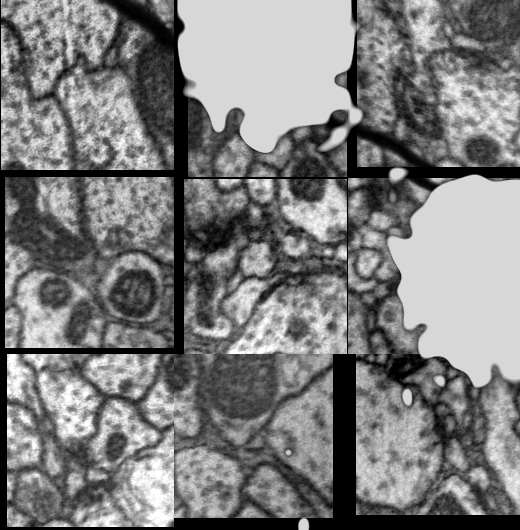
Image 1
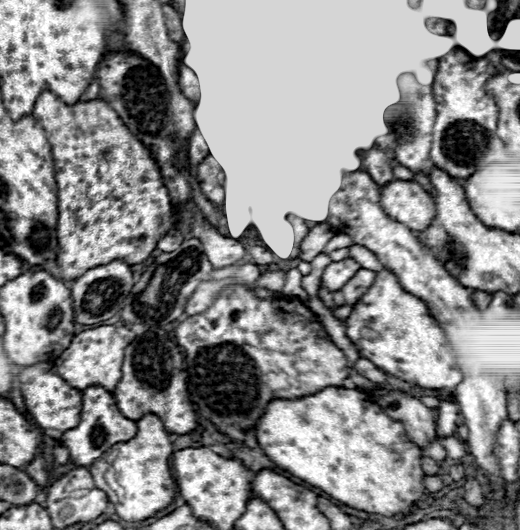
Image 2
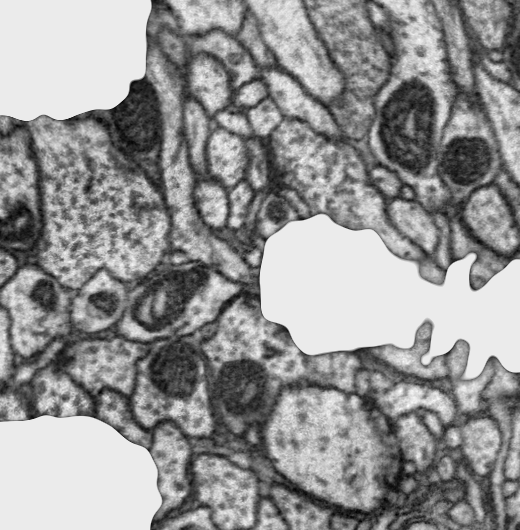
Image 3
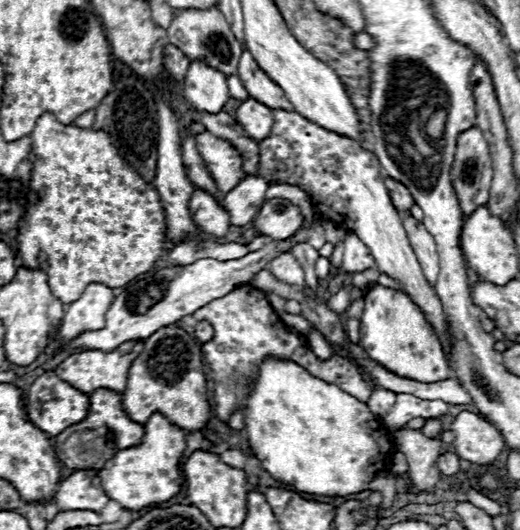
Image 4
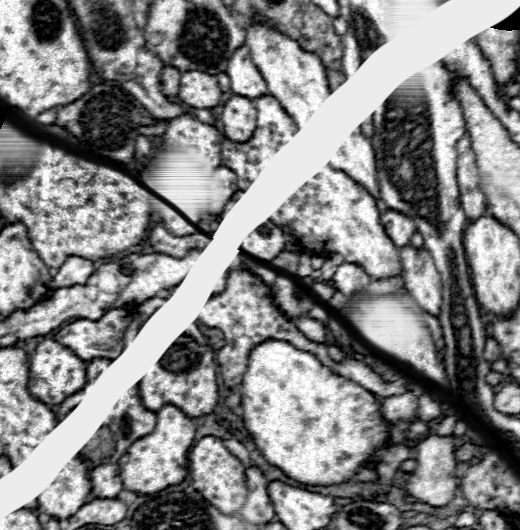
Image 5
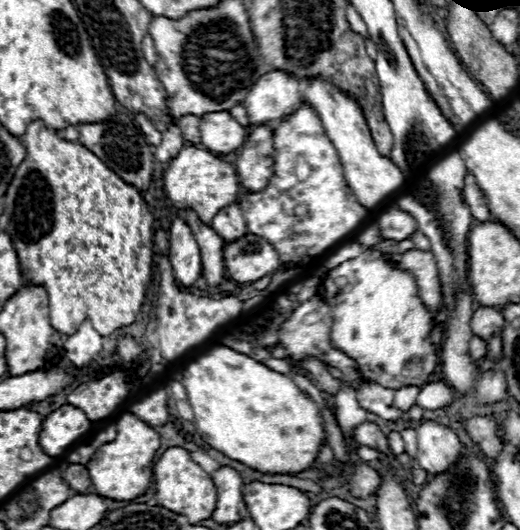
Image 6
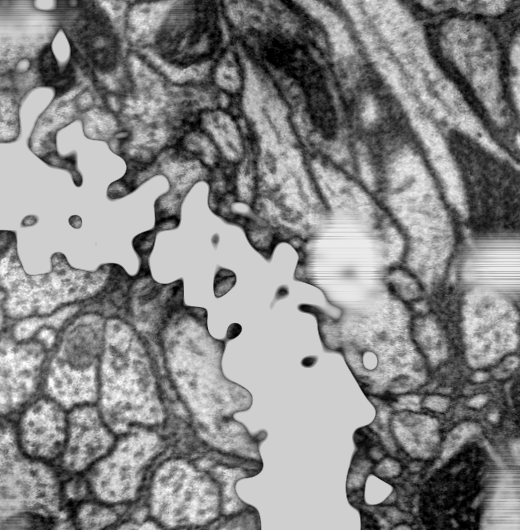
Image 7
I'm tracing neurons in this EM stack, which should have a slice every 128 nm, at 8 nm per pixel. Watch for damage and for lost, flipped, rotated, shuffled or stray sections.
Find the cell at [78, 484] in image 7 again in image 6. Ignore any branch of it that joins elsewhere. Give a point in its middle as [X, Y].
[77, 477]

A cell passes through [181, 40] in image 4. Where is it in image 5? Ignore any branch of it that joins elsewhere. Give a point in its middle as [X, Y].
[190, 29]

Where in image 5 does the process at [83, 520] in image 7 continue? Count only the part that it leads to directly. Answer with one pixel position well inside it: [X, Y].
[107, 512]

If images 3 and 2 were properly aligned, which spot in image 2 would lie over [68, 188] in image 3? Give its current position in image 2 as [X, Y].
[71, 174]

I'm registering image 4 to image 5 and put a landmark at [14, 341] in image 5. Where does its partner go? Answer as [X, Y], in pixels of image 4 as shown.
[15, 378]

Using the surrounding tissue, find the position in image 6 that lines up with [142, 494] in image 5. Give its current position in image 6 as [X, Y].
[112, 505]

